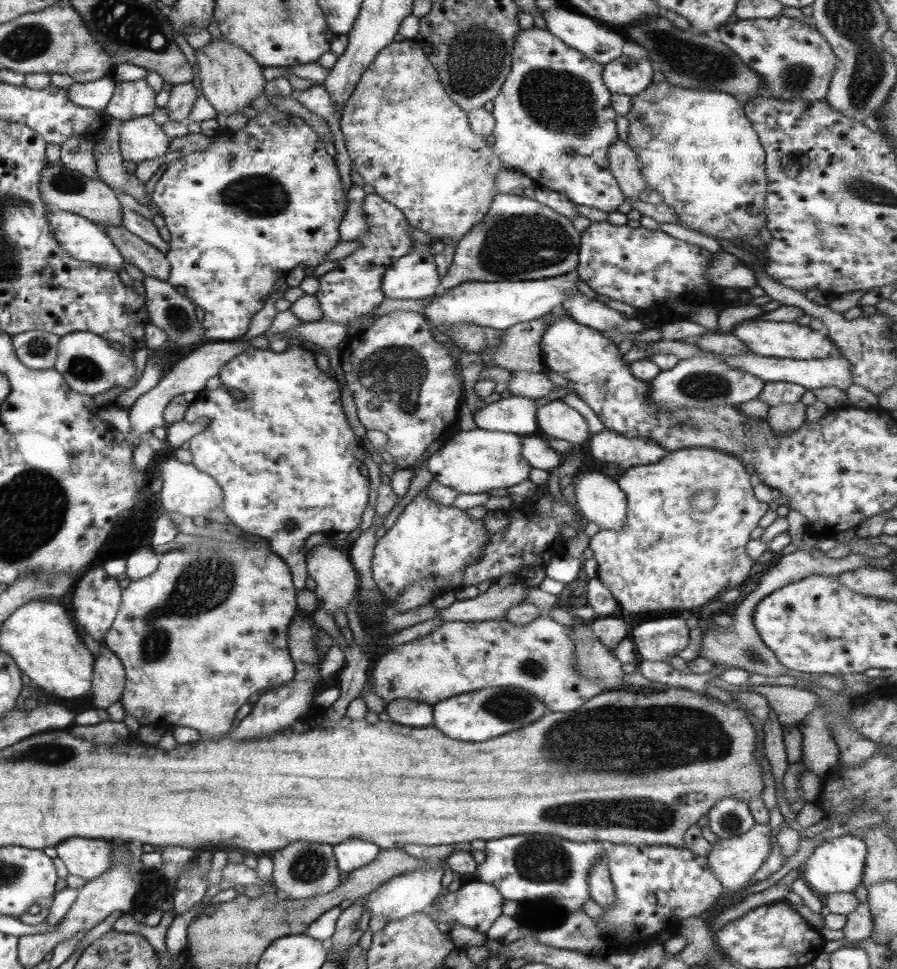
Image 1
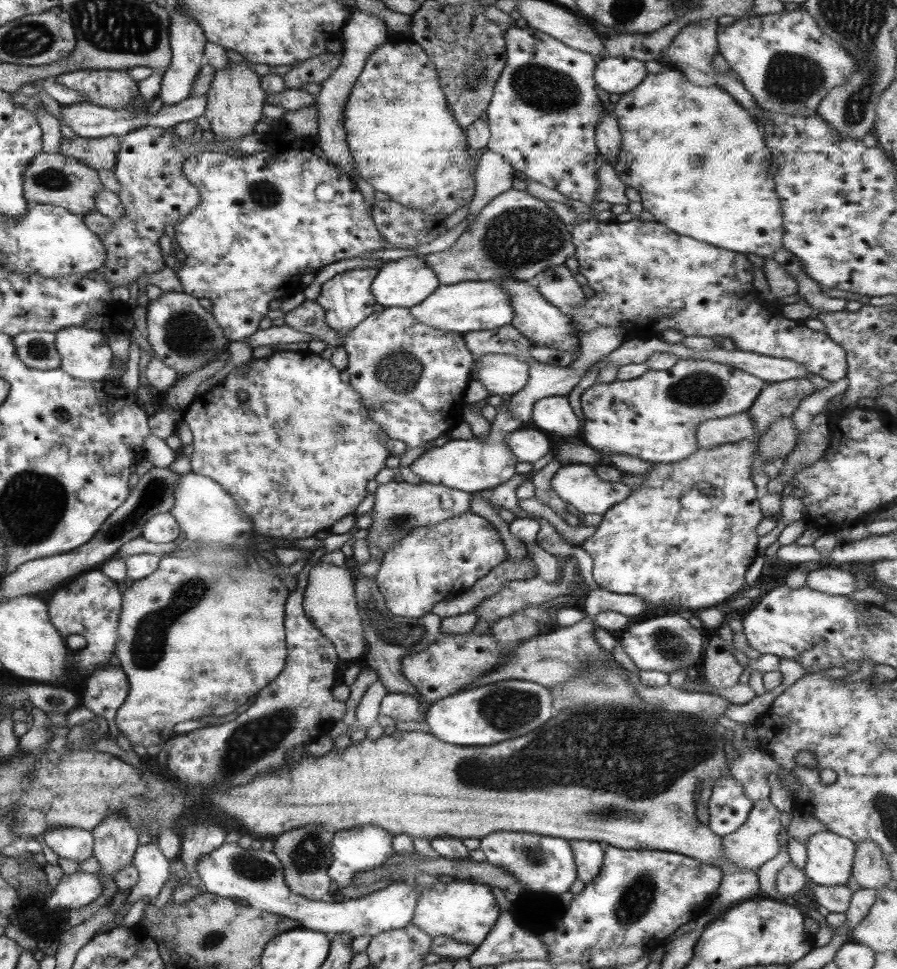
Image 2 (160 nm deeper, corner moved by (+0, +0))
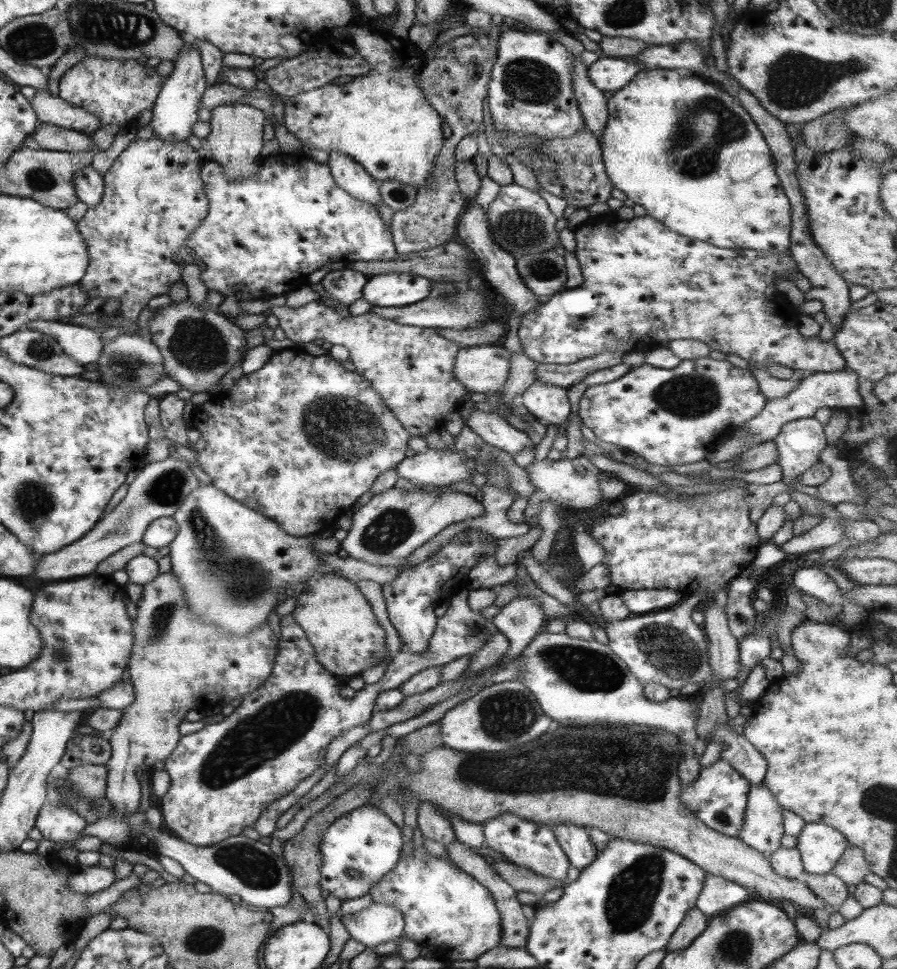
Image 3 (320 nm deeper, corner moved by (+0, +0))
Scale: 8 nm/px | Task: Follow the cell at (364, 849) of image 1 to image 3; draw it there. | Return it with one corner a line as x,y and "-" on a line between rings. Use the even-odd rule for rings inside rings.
361,806
335,818
323,830
317,849
321,855
318,887
343,903
345,900
361,898
369,887
385,873
391,872
403,844
400,828
378,808

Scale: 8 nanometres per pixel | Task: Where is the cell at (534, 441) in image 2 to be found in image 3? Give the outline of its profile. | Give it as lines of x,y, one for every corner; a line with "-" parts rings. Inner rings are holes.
473,409
465,420
471,433
481,438
485,446
493,447
509,456
522,450
534,451
529,438
515,430
497,412
486,413

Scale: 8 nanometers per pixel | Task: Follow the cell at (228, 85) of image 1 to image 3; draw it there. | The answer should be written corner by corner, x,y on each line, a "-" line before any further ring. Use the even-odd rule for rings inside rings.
247,105
217,106
211,110
209,134
205,140
209,160
216,162
221,172
228,180
247,178
257,172
260,167
260,150
262,141
262,126
265,122
263,111

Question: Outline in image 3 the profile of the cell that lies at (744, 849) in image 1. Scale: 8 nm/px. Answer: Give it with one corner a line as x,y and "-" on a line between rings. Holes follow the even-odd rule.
762,782
750,786
738,840
769,857
780,848
783,834
781,806

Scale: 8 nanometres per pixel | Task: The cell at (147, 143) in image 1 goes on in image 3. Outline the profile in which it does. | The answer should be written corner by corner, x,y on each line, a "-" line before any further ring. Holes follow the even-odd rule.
154,135
150,139
135,140
135,142
129,143
125,147
125,150
122,150
121,154
117,155
117,158
114,158
112,165
102,174
103,192
100,201
93,206
86,207
82,218
76,222
77,230
86,246
88,258
84,275
80,278
78,286
80,286
80,290
85,293
85,296
91,299
97,298
98,296
101,296
105,301
108,298
117,298
117,300
119,300
119,312
121,312
121,317
127,320
129,328
138,328
135,327
135,321
145,316
147,313
147,302
149,302
153,296
161,296
161,294
166,295
169,287
180,279
182,267
175,263
175,258
177,258
178,253
183,252
186,238
192,233
192,230
195,230
201,222
204,221
205,215
208,213
209,201
205,196
203,181
200,179
197,170
197,164
199,162
201,161
197,153
195,153
186,142
172,144
172,142
165,142

